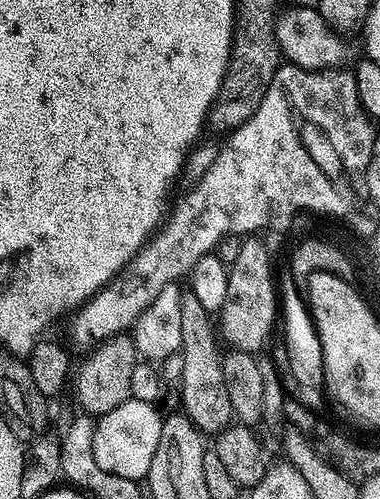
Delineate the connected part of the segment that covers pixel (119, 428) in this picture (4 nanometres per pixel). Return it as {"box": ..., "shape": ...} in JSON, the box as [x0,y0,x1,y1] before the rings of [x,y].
{"box":[93,398,164,482],"shape":[[[128,398],[123,405],[112,409],[112,412],[99,416],[95,422],[93,452],[96,463],[104,472],[134,482],[145,480],[149,476],[164,418],[158,409],[155,404]]]}

